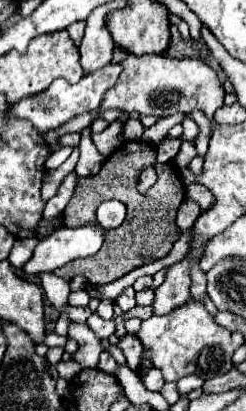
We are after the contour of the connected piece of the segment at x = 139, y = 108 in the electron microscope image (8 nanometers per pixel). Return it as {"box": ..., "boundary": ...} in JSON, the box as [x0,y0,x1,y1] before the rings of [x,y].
{"box":[44,55,224,151],"boundary":[[[128,55],[124,61],[124,71],[120,73],[116,85],[112,89],[108,89],[102,107],[98,111],[90,111],[84,115],[78,115],[76,119],[70,119],[68,123],[64,123],[64,127],[60,127],[58,131],[48,131],[44,133],[44,141],[46,145],[52,147],[52,151],[60,149],[58,141],[62,135],[66,133],[74,133],[74,131],[82,131],[86,127],[92,125],[92,121],[98,117],[100,111],[104,109],[120,109],[126,113],[140,113],[140,115],[156,115],[156,117],[166,117],[172,113],[192,113],[192,111],[204,111],[208,119],[212,119],[214,111],[224,103],[224,87],[218,81],[214,83],[196,83],[196,71],[204,71],[204,69],[212,69],[210,65],[206,65],[202,59],[172,59],[168,55]]]}

